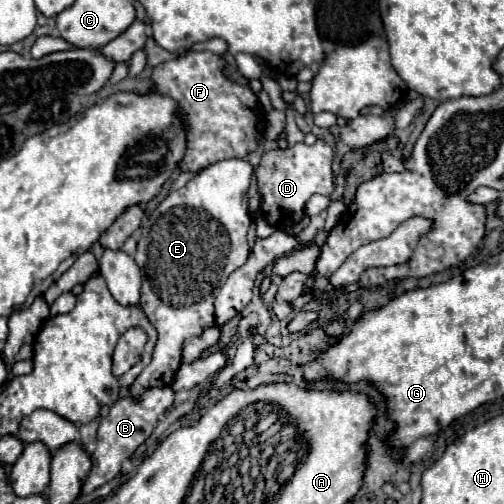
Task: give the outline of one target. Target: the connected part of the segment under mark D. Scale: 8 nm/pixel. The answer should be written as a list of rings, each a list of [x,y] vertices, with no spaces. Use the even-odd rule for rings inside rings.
[[[316,140],[314,146],[296,144],[286,150],[270,150],[262,156],[256,168],[258,190],[262,194],[262,212],[268,222],[280,230],[296,224],[304,216],[304,204],[312,194],[332,194],[334,192],[334,172],[332,172],[334,150],[324,142]]]

